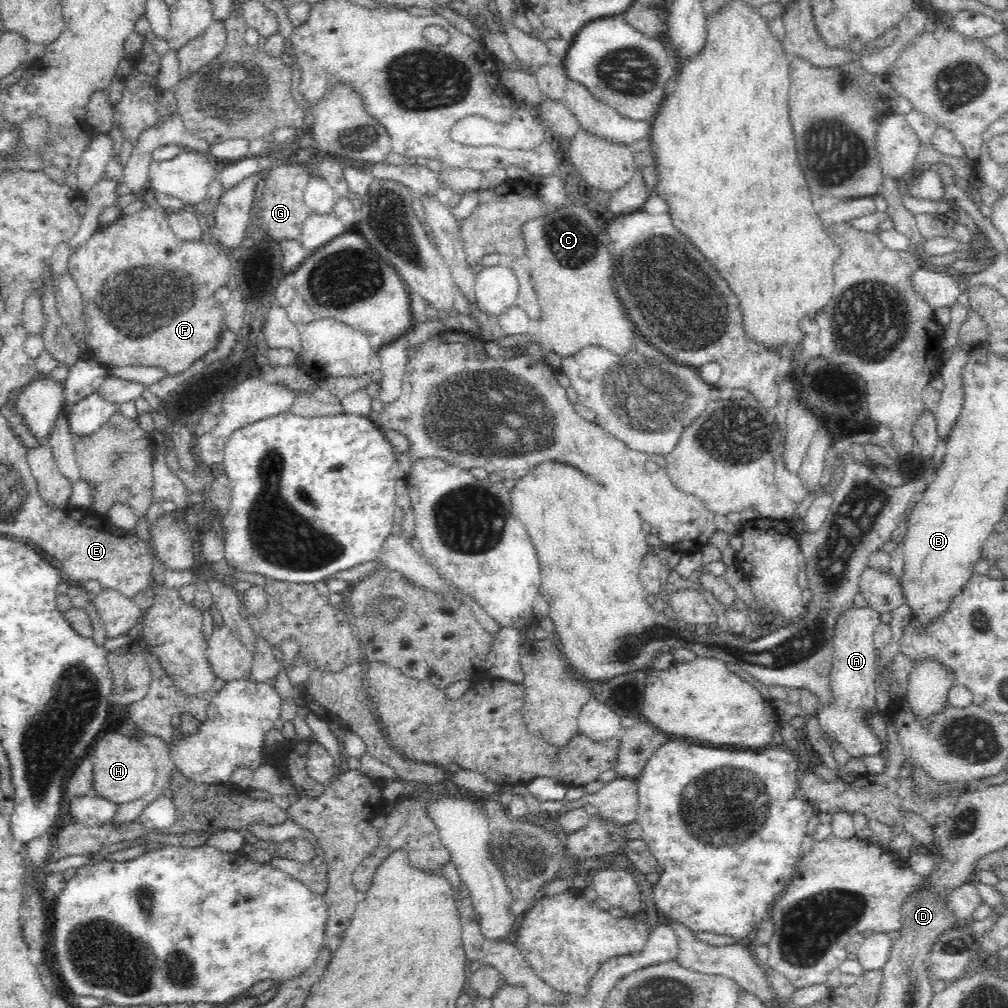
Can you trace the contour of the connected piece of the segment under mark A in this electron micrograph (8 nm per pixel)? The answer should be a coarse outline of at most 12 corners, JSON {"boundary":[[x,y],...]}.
{"boundary":[[843,610],[833,634],[824,733],[851,757],[880,755],[877,610]]}

